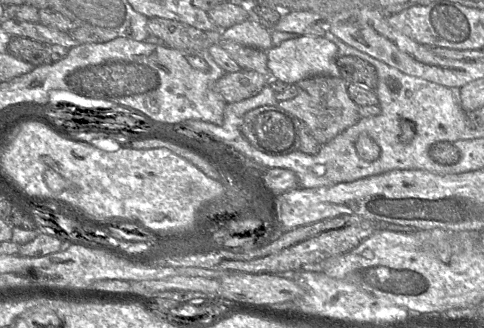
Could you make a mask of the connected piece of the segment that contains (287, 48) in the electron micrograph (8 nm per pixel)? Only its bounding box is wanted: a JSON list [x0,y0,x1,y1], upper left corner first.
[266,35,340,84]

